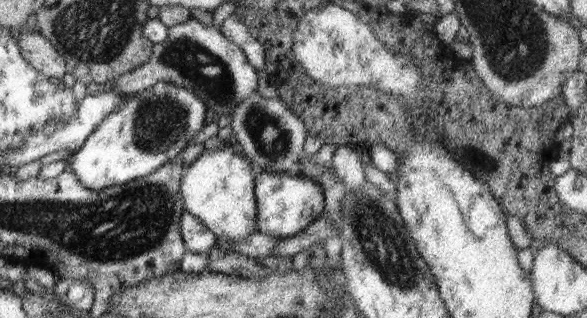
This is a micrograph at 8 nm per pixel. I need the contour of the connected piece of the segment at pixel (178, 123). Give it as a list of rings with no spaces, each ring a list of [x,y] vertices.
[[[171,83],[154,84],[151,88],[128,97],[115,113],[105,117],[85,144],[72,154],[72,172],[84,188],[93,191],[116,185],[124,186],[131,180],[146,178],[165,164],[175,161],[175,158],[193,143],[194,136],[206,124],[207,111],[208,106],[193,90]]]

